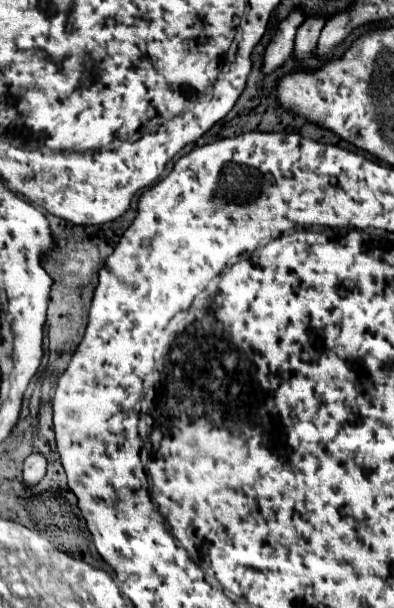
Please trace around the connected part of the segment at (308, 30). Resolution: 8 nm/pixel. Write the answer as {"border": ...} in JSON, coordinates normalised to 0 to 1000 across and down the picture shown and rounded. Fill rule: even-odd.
{"border":[[[787,26],[772,33],[772,39],[756,46],[756,56],[751,56],[751,79],[746,79],[751,95],[772,95],[777,89],[787,89],[802,79],[807,59],[812,59],[822,39],[827,39],[822,26]]]}

